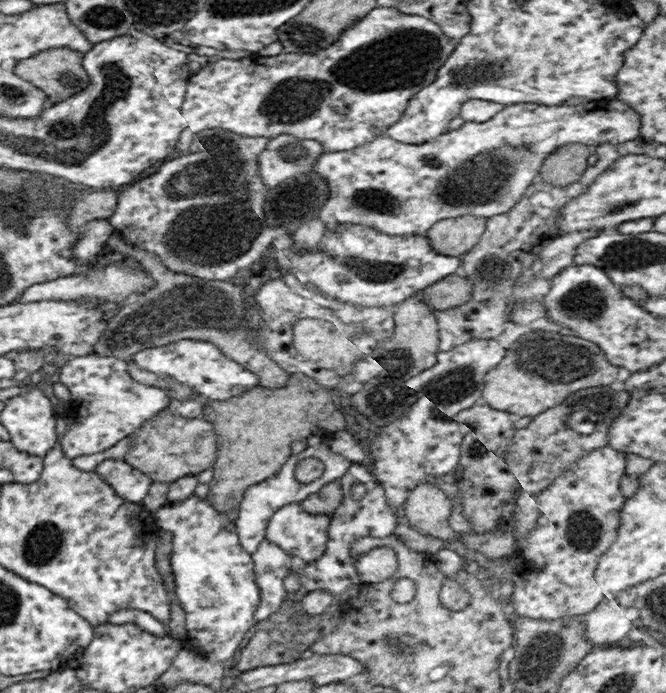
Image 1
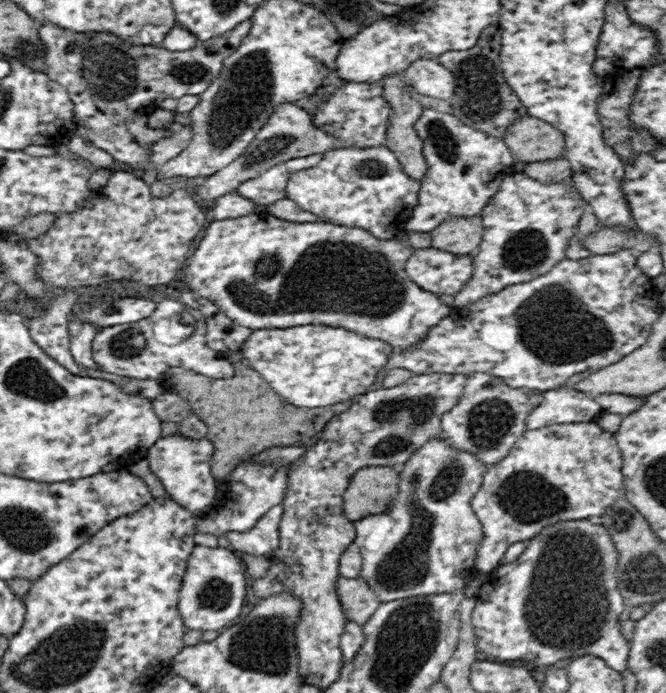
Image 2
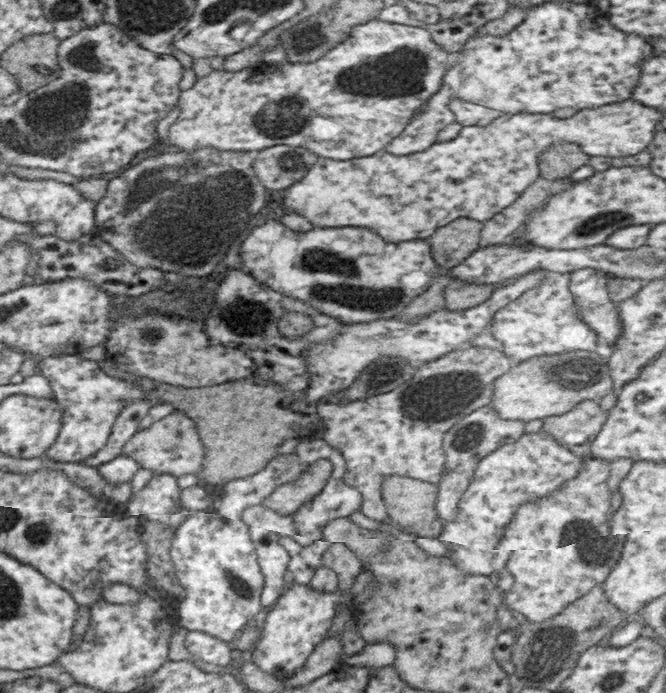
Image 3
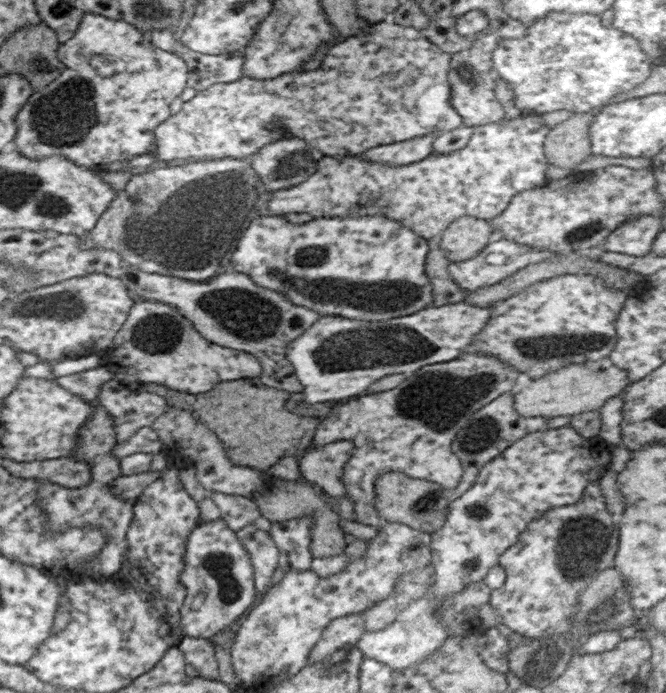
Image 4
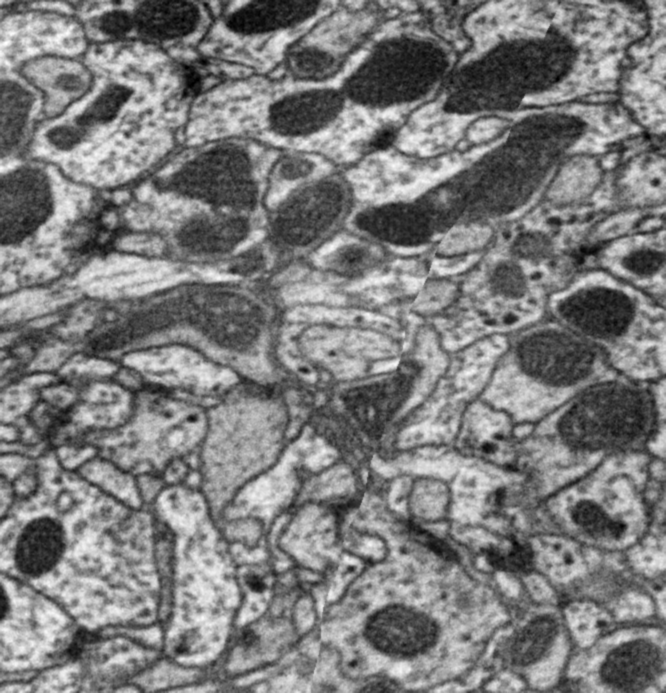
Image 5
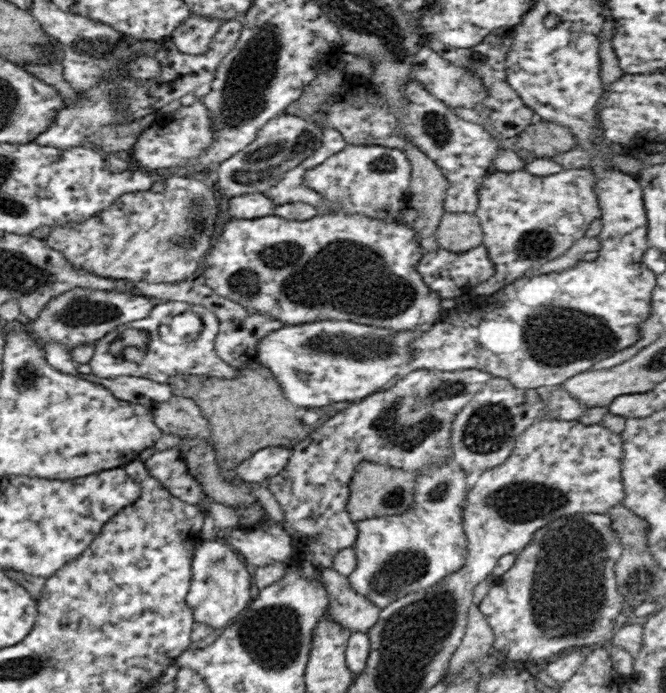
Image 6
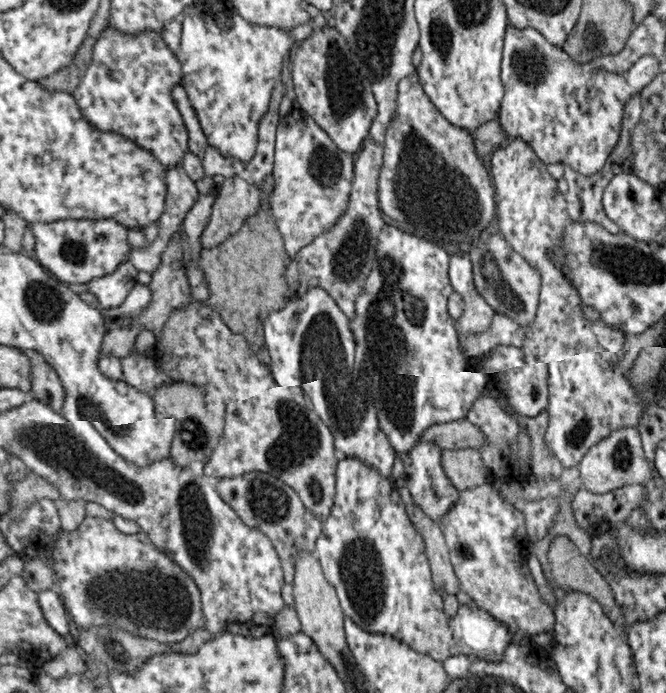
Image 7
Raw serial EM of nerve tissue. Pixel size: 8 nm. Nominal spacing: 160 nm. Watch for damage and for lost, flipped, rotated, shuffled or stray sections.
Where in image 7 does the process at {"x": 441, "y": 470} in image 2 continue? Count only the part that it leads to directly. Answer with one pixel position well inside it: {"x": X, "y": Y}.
{"x": 5, "y": 297}

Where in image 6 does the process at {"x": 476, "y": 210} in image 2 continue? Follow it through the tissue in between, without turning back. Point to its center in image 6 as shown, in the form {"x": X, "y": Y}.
{"x": 464, "y": 151}

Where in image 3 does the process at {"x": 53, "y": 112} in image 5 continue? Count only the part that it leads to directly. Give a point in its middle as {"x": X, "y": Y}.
{"x": 33, "y": 62}

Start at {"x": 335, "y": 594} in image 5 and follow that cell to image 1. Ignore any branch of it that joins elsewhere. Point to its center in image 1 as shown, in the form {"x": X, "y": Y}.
{"x": 370, "y": 517}

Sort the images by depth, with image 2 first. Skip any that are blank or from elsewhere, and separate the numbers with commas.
2, 6, 7, 4, 3, 1, 5

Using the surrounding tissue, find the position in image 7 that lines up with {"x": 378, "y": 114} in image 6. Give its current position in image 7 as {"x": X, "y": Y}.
{"x": 578, "y": 376}

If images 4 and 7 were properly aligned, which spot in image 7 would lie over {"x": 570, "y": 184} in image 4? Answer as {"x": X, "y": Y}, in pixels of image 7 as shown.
{"x": 521, "y": 572}

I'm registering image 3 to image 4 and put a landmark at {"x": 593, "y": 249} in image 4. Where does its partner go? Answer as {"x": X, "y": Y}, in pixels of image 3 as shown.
{"x": 585, "y": 249}

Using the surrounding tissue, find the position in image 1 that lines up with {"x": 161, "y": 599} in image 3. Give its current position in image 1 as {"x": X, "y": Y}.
{"x": 160, "y": 607}

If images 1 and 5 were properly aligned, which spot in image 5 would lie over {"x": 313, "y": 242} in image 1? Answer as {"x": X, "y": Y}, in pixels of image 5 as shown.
{"x": 317, "y": 259}

